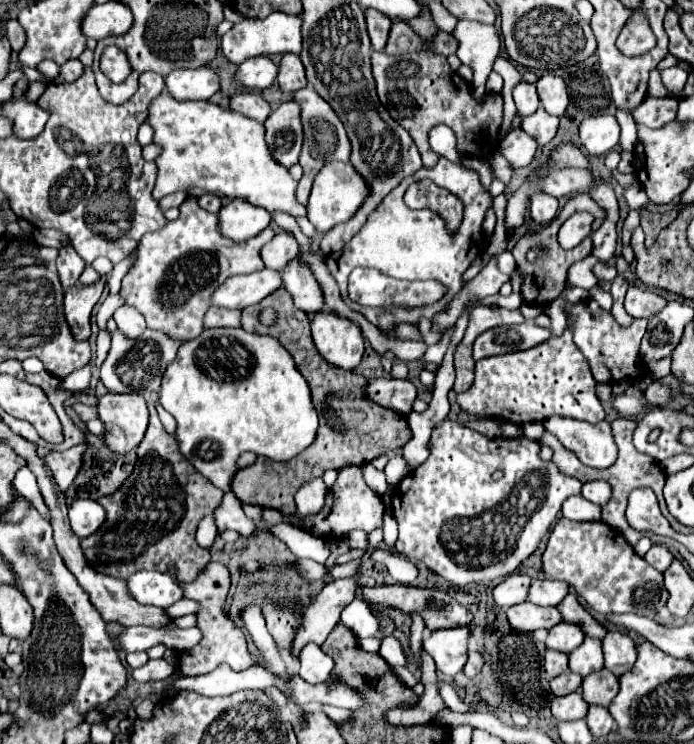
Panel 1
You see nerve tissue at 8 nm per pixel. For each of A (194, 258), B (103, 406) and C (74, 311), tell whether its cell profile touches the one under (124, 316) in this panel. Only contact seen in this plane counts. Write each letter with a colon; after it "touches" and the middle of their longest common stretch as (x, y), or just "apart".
A: touches (139, 312)
B: apart
C: apart

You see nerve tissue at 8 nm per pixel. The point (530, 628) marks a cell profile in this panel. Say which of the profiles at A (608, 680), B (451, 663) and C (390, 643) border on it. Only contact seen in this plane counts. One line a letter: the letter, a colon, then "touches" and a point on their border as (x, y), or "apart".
A: apart
B: apart
C: apart

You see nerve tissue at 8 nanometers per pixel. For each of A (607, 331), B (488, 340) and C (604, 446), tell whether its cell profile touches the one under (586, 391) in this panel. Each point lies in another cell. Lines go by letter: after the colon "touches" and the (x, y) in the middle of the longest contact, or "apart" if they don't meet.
A: touches (582, 353)
B: touches (515, 351)
C: touches (572, 418)

